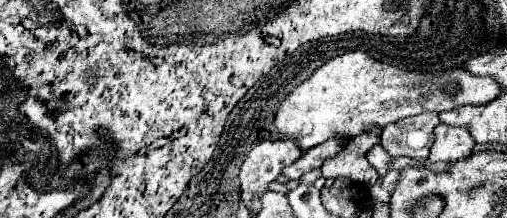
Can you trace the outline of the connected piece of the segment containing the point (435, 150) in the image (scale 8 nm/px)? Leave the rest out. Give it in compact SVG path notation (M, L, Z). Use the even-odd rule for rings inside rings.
M438 124L434 136L436 140L430 148L430 162L454 162L470 154L474 148L474 138L466 126Z

